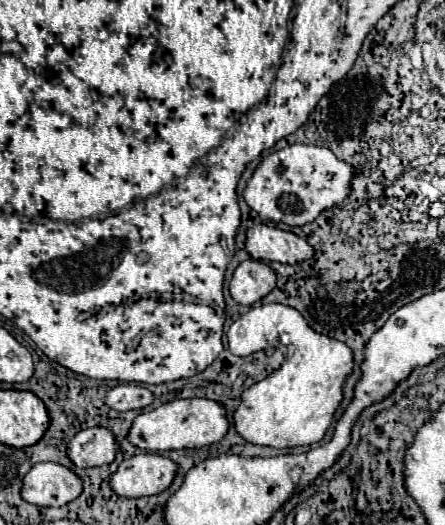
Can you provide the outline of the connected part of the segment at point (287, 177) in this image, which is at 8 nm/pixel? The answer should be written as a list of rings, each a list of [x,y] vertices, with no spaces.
[[[293,144],[279,152],[271,152],[253,172],[243,192],[245,202],[259,214],[261,220],[283,222],[287,226],[305,226],[351,194],[355,168],[339,160],[329,148]]]

